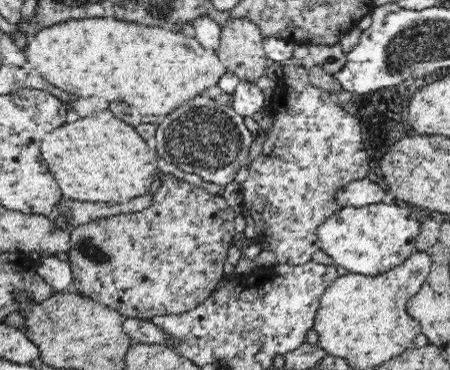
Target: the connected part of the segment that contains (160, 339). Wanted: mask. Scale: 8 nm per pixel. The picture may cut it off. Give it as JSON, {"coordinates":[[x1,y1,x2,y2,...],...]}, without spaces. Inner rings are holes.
{"coordinates":[[125,318,122,326,123,331,130,337,133,344,157,344,177,351,178,341,172,335,159,329,149,319]]}

